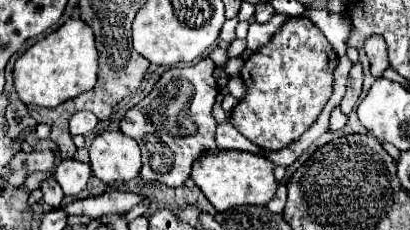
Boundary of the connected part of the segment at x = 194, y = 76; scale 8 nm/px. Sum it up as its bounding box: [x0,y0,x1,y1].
[121,57,219,187]

